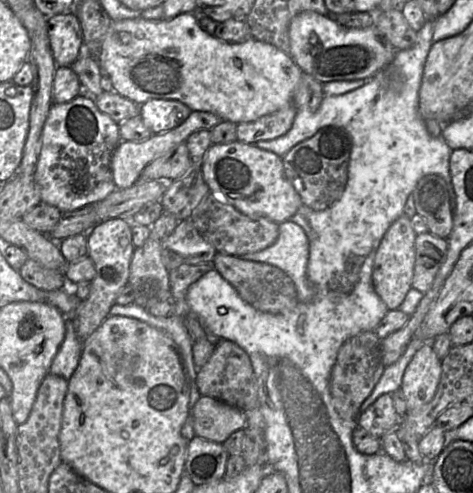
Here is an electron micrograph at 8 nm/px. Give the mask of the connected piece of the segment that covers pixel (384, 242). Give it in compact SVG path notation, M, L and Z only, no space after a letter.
M403 214L388 228L376 251L372 270L372 283L376 293L389 310L398 309L412 287L416 235L411 219Z

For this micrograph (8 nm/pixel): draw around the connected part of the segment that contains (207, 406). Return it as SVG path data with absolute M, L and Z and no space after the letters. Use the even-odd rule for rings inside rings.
M201 396L194 407L194 432L197 437L222 444L232 433L244 429L245 426L244 411L212 397Z

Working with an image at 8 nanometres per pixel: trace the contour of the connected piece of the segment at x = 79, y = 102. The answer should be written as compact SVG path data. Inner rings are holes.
M83 94L68 103L51 106L43 126L41 151L33 173L41 203L55 206L62 213L95 204L116 189L111 156L122 141L119 124L101 112L90 96Z

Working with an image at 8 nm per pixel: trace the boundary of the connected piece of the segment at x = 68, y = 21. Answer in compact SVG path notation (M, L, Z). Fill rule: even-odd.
M76 13L59 14L47 20L52 54L58 66L71 67L79 58L84 43Z

